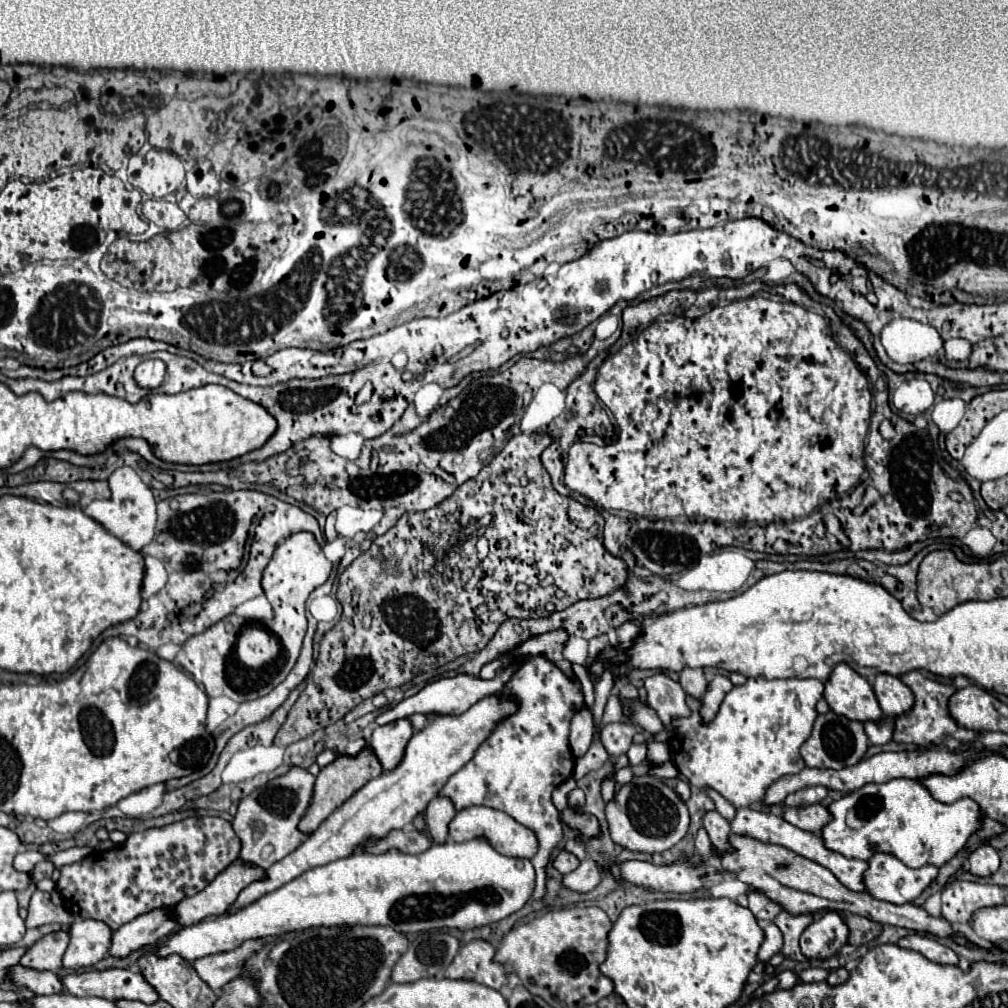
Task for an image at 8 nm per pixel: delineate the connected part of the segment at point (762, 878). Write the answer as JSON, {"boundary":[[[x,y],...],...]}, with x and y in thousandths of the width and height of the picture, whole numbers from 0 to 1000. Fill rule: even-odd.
{"boundary":[[[725,828],[723,834],[729,844],[715,850],[715,862],[731,868],[741,878],[749,878],[749,882],[753,882],[753,886],[757,886],[759,890],[763,890],[765,894],[775,898],[785,908],[811,906],[814,902],[842,904],[842,906],[860,910],[860,912],[874,916],[874,918],[888,918],[888,920],[898,920],[898,922],[904,922],[910,926],[924,926],[928,930],[941,930],[945,934],[951,934],[951,938],[967,939],[957,928],[945,924],[941,914],[938,914],[934,910],[926,910],[918,902],[914,902],[906,896],[886,898],[886,896],[870,894],[862,886],[848,886],[848,884],[836,882],[836,878],[828,872],[828,868],[822,862],[783,844],[779,840],[759,838],[751,832],[739,830],[739,828]]]}

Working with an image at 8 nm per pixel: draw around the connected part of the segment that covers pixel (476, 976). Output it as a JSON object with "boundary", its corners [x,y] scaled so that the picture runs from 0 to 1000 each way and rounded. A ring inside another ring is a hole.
{"boundary":[[[467,934],[455,941],[447,957],[441,961],[443,971],[465,971],[487,981],[503,975],[503,965],[497,955],[489,953],[491,939],[483,934]]]}

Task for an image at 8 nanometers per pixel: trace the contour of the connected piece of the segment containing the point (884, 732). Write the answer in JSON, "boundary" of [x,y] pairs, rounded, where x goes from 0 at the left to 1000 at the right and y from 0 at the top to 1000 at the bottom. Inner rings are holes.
{"boundary":[[[876,713],[876,717],[858,717],[858,727],[862,731],[864,737],[868,739],[876,739],[880,735],[884,735],[884,727],[886,727],[886,717]]]}

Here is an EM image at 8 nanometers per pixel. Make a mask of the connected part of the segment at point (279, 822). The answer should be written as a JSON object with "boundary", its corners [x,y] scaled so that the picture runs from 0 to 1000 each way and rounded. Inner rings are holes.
{"boundary":[[[291,761],[287,767],[273,771],[263,781],[253,783],[247,791],[239,793],[235,809],[231,813],[231,822],[237,828],[241,838],[239,852],[243,852],[245,856],[253,856],[261,862],[267,862],[271,856],[275,856],[277,852],[293,844],[305,832],[305,828],[295,822],[295,816],[307,799],[311,777],[313,777],[313,771],[305,763]],[[263,838],[269,838],[269,844],[265,850],[261,850]]]}

